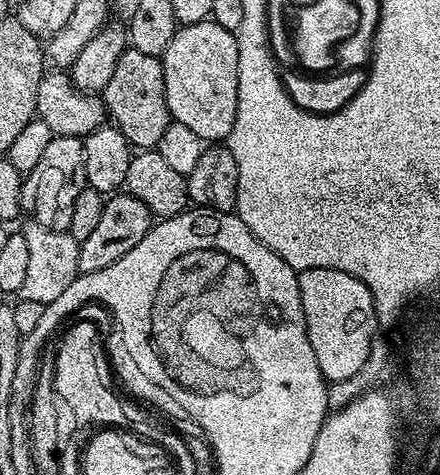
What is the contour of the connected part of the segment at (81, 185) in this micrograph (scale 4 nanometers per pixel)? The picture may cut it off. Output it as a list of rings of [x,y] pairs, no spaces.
[[[54,136],[47,145],[47,151],[39,157],[35,170],[24,173],[21,181],[21,211],[30,221],[47,230],[56,232],[70,231],[74,226],[73,215],[77,212],[77,199],[81,191],[86,191],[85,182],[85,145],[80,136]]]

